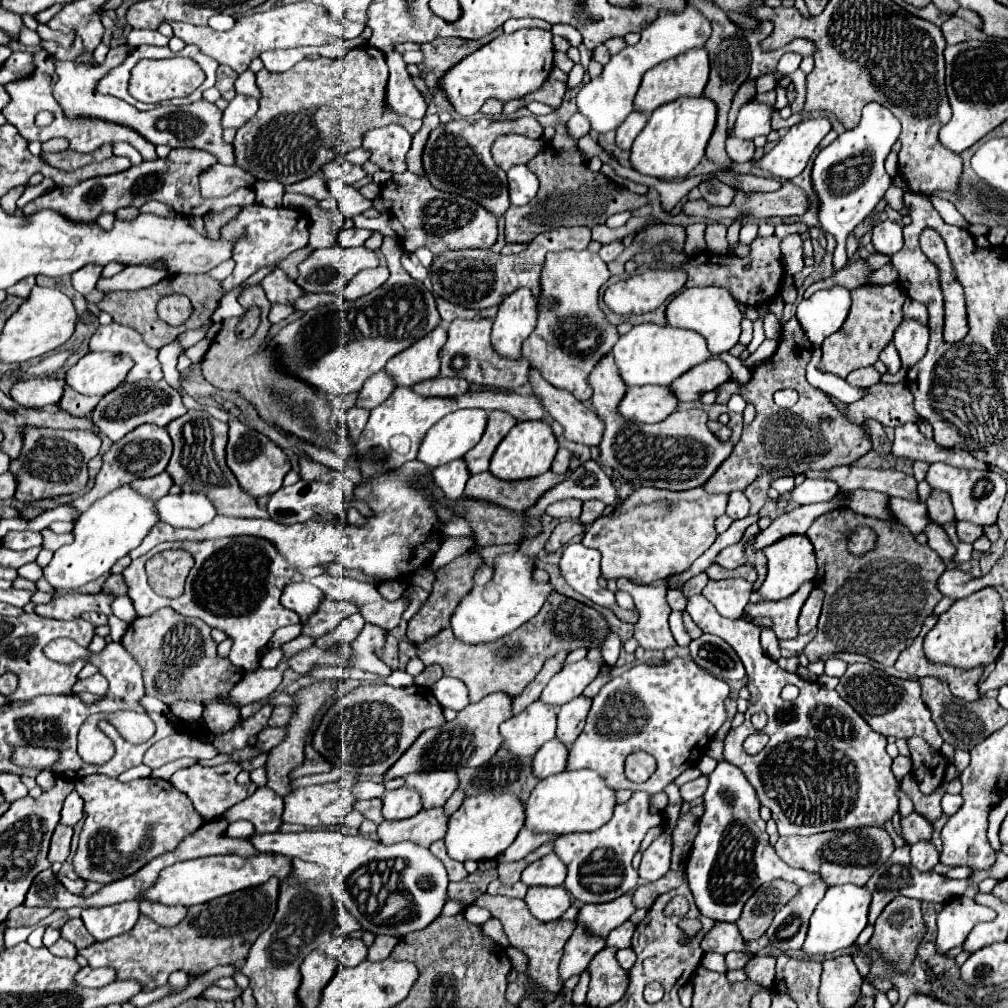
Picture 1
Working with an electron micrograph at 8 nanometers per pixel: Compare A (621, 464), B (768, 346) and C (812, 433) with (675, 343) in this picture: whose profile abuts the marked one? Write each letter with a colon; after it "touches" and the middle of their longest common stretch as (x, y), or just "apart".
A: touches (617, 370)
B: touches (745, 366)
C: touches (746, 381)

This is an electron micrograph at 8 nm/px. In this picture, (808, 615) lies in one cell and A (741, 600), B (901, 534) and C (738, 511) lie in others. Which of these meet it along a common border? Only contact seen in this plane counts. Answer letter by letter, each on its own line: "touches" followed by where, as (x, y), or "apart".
A: apart
B: touches (823, 593)
C: apart

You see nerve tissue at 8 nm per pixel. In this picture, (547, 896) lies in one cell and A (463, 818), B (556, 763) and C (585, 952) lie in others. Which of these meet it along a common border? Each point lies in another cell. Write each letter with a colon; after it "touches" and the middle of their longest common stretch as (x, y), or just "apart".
A: apart
B: apart
C: apart

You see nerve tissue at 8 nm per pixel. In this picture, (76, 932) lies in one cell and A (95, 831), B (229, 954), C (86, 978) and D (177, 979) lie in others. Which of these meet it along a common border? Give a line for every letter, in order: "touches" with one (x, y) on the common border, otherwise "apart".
A: apart
B: touches (88, 945)
C: apart
D: apart

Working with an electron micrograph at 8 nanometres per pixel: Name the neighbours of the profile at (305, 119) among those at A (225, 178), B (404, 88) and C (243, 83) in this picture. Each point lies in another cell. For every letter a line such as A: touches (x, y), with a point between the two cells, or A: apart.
A: touches (246, 171)
B: touches (384, 90)
C: touches (258, 87)

